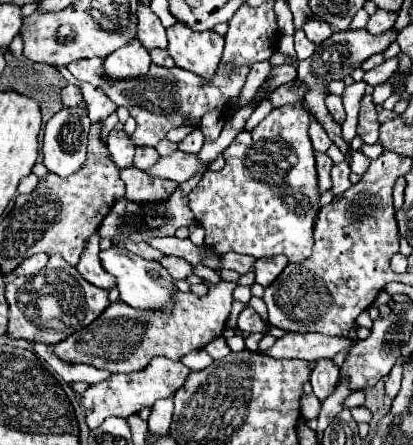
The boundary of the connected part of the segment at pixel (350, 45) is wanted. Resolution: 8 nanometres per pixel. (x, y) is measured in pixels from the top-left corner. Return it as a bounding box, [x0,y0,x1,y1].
[297,28,397,160]

